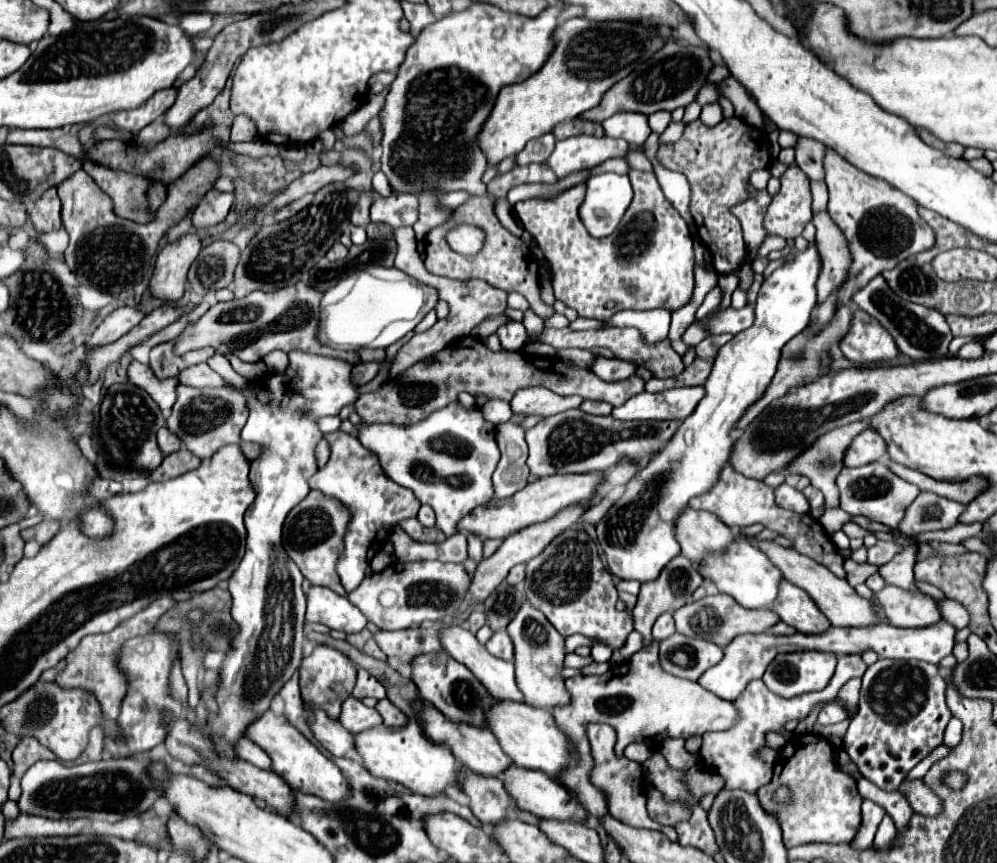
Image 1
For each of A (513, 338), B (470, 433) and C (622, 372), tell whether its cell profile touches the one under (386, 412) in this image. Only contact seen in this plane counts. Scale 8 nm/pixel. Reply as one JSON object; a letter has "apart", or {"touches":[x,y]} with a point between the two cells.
{"A":{"touches":[512,351]},"B":{"touches":[411,424]},"C":{"touches":[610,381]}}

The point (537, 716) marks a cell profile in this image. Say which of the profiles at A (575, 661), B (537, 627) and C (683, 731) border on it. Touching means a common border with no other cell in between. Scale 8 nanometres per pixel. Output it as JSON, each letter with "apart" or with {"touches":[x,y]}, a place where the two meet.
{"A":"apart","B":{"touches":[536,707]},"C":{"touches":[563,732]}}

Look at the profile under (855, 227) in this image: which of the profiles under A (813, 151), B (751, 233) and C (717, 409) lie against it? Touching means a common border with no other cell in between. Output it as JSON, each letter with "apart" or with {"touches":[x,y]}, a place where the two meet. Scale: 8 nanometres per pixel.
{"A":{"touches":[823,165]},"B":"apart","C":{"touches":[810,315]}}

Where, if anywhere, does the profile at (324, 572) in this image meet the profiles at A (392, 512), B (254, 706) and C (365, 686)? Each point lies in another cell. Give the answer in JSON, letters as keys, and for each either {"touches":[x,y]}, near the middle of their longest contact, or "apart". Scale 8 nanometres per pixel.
{"A":{"touches":[344,535]},"B":{"touches":[282,537]},"C":"apart"}

